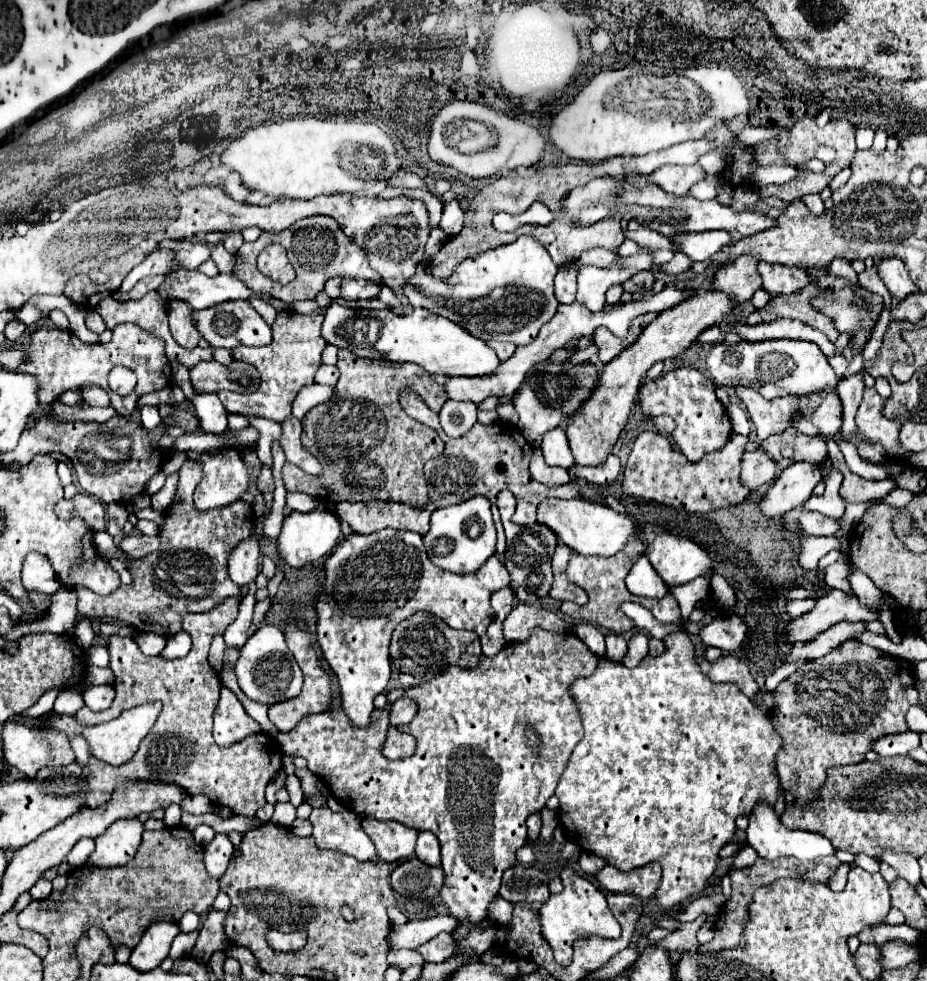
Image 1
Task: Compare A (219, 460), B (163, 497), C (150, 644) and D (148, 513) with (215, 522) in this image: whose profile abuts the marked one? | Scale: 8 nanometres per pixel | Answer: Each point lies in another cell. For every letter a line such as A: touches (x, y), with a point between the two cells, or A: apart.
A: touches (196, 486)
B: touches (174, 494)
C: touches (154, 633)
D: touches (163, 519)

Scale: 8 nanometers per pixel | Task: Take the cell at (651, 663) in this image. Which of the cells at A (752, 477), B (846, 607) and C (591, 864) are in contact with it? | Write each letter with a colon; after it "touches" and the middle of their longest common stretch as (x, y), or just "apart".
A: apart
B: apart
C: touches (596, 854)

